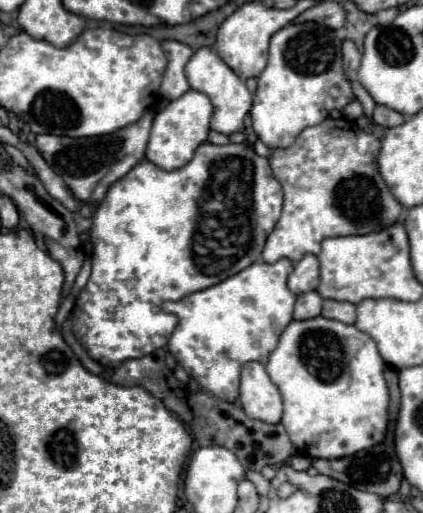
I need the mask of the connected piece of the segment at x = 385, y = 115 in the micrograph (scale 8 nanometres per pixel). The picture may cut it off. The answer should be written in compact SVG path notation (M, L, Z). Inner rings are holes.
M378 105L378 107L374 109L372 121L374 121L374 125L380 125L380 127L384 127L384 129L392 129L392 127L402 125L406 119L404 119L404 115L400 115L398 111L392 111L392 109L384 107L384 105Z

